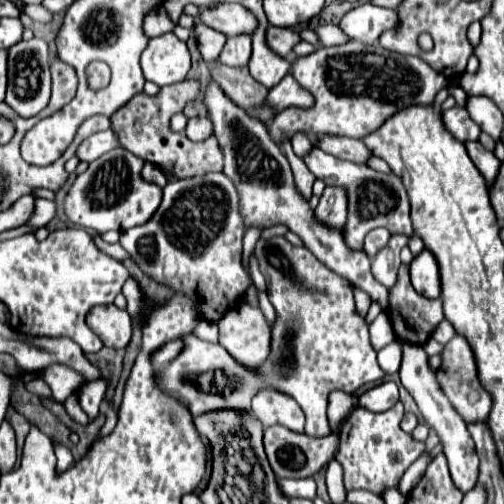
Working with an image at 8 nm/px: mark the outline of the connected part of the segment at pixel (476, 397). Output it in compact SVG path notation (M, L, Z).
M457 334L443 346L443 350L441 350L441 366L435 372L435 376L439 380L439 386L443 388L443 394L447 394L447 398L451 400L451 404L455 406L455 410L459 412L459 416L463 416L463 420L467 424L487 420L489 410L491 410L491 396L479 384L475 356L471 352L469 342L463 336Z

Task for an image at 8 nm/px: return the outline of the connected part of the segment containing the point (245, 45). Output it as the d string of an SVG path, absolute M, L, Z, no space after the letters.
M251 34L231 36L219 56L219 60L227 66L247 66L251 56Z

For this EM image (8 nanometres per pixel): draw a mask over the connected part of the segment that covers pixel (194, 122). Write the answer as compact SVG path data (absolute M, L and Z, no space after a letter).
M191 118L191 120L187 122L185 134L187 134L187 138L193 140L193 142L207 140L207 138L213 134L213 124L211 124L209 118Z

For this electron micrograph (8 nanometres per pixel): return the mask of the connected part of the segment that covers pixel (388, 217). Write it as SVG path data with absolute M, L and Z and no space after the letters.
M313 148L309 156L303 158L307 168L323 180L327 186L341 186L347 192L347 202L349 202L349 214L347 214L347 224L343 226L343 236L345 244L351 250L361 250L363 248L363 238L367 236L369 230L373 228L387 228L391 234L405 234L411 236L411 218L409 218L409 200L407 200L407 190L403 188L403 182L395 174L383 174L367 164L355 164L347 160L339 160L331 154L325 154L319 148Z

